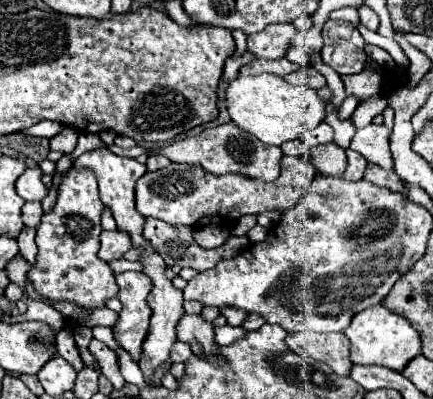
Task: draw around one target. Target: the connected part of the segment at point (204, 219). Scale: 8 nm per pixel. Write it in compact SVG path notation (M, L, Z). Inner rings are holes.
M283 157L281 175L273 183L263 183L239 173L209 175L199 165L171 163L159 171L147 171L135 189L137 211L143 217L161 219L173 227L233 225L243 215L261 215L263 211L287 211L295 207L307 193L309 183L317 175L315 167L303 157Z

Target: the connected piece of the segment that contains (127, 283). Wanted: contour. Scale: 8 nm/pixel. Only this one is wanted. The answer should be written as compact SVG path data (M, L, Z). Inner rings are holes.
M139 271L119 273L117 285L119 293L117 299L121 301L119 319L111 327L115 339L121 349L125 349L135 363L143 357L143 339L147 337L151 309L147 307L147 295L151 287L151 279Z

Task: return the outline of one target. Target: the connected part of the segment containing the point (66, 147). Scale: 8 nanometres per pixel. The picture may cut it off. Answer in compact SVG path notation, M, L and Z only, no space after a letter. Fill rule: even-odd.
M65 127L61 133L51 137L51 151L59 151L59 153L67 155L75 147L77 147L77 131L71 127Z

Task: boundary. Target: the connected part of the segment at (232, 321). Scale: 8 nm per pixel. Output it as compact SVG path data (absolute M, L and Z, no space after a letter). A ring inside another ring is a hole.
M223 307L223 313L221 315L227 319L229 325L241 325L245 321L245 317L247 317L245 311L239 311L235 307Z

